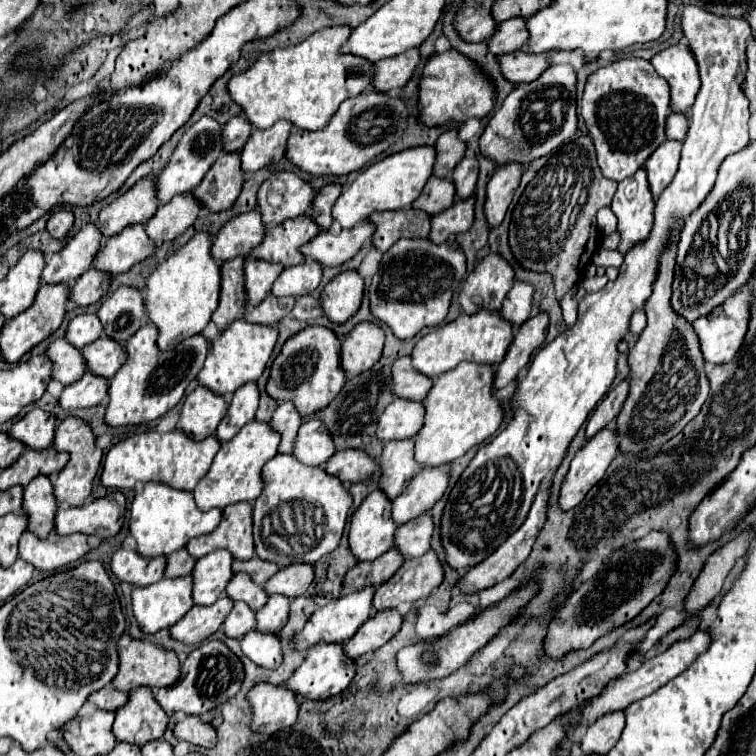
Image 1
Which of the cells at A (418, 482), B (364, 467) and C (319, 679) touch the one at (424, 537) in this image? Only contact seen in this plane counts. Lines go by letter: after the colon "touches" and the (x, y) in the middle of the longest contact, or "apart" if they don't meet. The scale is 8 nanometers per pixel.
A: touches (415, 517)
B: apart
C: apart

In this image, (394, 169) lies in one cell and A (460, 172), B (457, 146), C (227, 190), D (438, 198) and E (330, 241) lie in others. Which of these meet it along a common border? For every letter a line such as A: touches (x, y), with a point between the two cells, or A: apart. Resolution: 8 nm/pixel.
A: apart
B: touches (434, 160)
C: apart
D: touches (421, 191)
E: touches (355, 225)

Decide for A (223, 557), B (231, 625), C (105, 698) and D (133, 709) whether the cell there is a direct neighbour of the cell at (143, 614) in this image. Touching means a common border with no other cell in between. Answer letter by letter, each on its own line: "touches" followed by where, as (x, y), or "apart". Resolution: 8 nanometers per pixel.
A: touches (191, 589)
B: apart
C: apart
D: apart

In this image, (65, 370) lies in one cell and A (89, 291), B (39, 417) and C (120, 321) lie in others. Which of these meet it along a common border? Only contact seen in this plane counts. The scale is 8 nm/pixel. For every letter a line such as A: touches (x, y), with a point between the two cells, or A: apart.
A: apart
B: apart
C: apart

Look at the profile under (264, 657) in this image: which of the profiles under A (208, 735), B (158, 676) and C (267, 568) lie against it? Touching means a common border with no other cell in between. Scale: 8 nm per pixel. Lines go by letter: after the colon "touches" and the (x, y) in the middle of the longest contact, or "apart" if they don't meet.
A: apart
B: apart
C: apart

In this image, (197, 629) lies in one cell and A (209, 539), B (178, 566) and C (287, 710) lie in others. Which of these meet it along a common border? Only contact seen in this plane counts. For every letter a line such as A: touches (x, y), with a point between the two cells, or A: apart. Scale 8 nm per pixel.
A: apart
B: apart
C: apart

